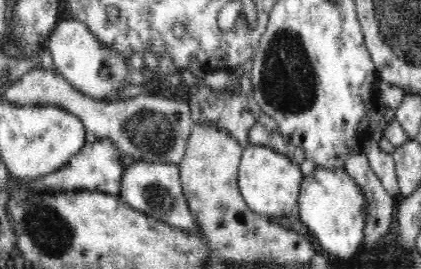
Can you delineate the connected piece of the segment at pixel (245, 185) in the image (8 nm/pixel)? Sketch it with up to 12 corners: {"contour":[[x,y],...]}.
{"contour":[[243,148],[238,185],[253,212],[292,218],[303,178],[287,154]]}

